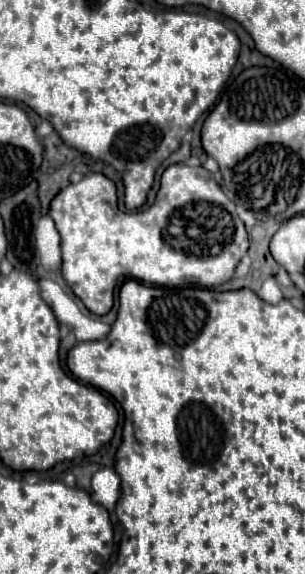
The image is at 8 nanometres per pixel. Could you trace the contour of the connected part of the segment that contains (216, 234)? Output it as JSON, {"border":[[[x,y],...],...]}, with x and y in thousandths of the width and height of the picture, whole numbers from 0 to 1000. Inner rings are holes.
{"border":[[[607,284],[548,291],[528,305],[528,326],[502,357],[456,371],[397,371],[384,364],[370,315],[338,301],[279,305],[259,319],[220,322],[174,343],[161,357],[161,378],[180,385],[180,395],[200,409],[200,472],[233,507],[298,545],[344,549],[370,535],[377,497],[410,486],[449,486],[482,497],[528,497],[538,503],[548,503],[548,484],[584,490],[587,498],[613,490],[656,502],[698,502],[757,490],[770,462],[810,441],[810,406],[797,385],[770,375],[757,350],[705,319],[698,305],[685,298],[679,305],[659,298],[659,291],[620,291]],[[666,347],[698,357],[731,357],[731,378],[711,364],[672,364],[672,371],[652,371],[652,406],[548,402],[541,420],[534,399],[548,395],[567,364],[607,368],[607,354]],[[757,375],[770,389],[764,413]],[[744,427],[757,427],[757,441],[744,441]]]}

